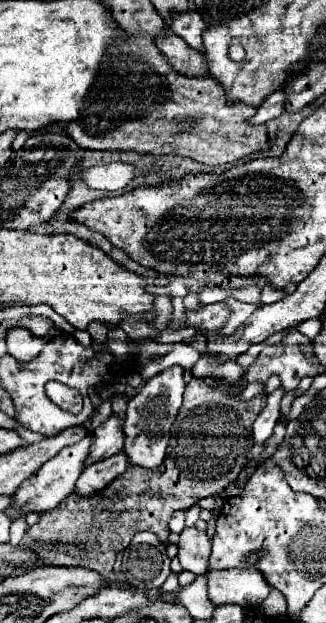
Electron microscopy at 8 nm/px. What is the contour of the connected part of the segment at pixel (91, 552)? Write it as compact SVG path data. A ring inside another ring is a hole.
M194 377L184 391L184 403L178 413L178 417L186 417L186 435L180 435L178 451L168 453L164 463L156 469L130 467L96 497L78 497L72 493L58 507L40 515L40 521L32 525L18 543L18 549L36 553L40 565L86 567L110 579L114 555L124 549L136 533L150 531L158 535L160 541L166 541L168 521L174 511L188 509L204 497L220 493L226 485L234 483L244 469L248 451L252 449L252 423L266 407L266 395L240 401L238 391L240 389L234 391L222 385L212 387ZM36 541L58 543L64 547L82 545L86 555L72 557L68 553L42 549L34 545Z

